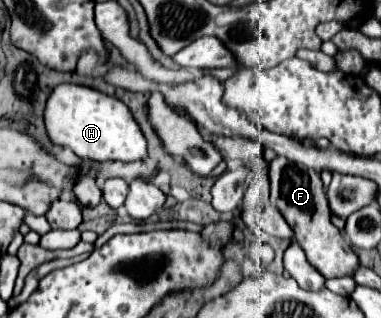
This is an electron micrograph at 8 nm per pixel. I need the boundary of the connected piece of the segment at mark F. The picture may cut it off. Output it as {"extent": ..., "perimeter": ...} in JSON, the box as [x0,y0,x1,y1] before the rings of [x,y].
{"extent":[267,156,359,278],"perimeter":[[[277,156],[269,162],[267,178],[271,184],[271,194],[277,210],[283,214],[285,222],[295,232],[295,240],[305,250],[307,260],[325,276],[325,278],[337,278],[337,276],[351,276],[353,270],[359,266],[359,260],[351,246],[345,242],[341,232],[331,224],[329,220],[329,206],[327,196],[321,186],[319,174],[313,174],[313,170],[305,170],[305,166],[297,166],[295,162],[289,162],[287,158]]]}

